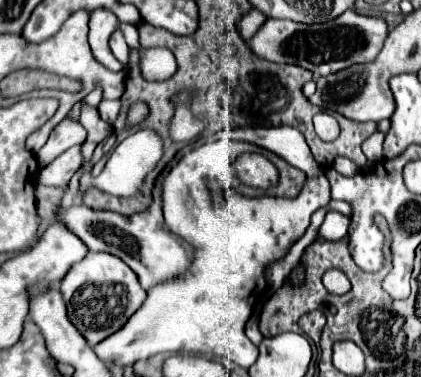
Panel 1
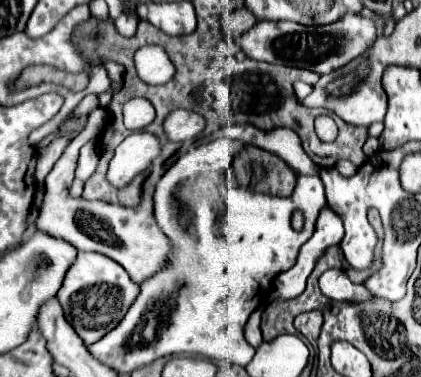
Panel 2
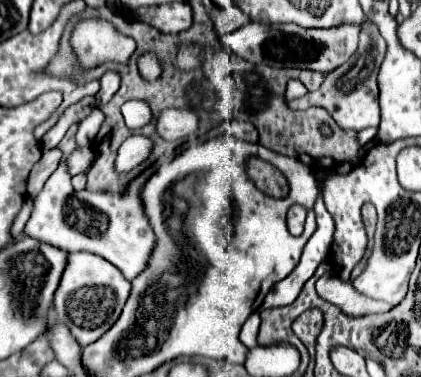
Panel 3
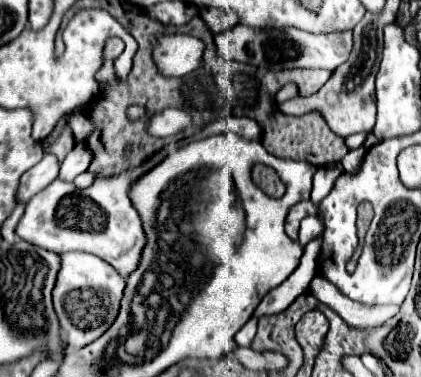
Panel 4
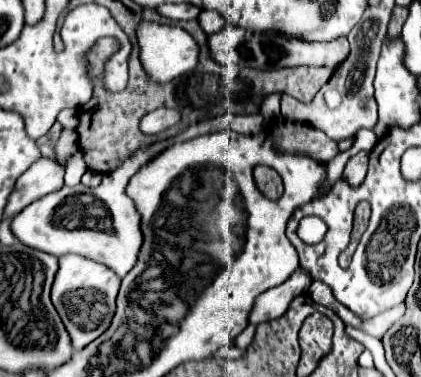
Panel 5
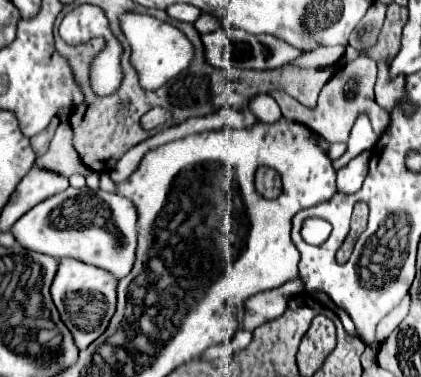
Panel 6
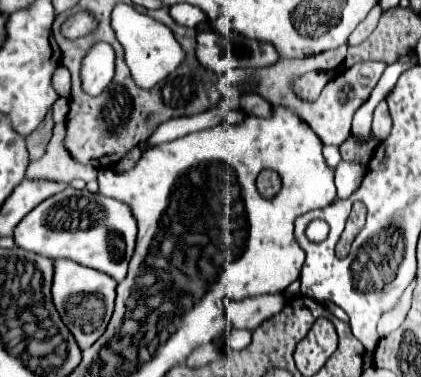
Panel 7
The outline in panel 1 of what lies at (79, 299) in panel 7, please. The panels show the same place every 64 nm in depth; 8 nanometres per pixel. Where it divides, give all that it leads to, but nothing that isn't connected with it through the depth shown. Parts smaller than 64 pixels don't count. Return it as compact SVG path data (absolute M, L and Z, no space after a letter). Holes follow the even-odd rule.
M88 252L84 260L76 262L60 282L60 292L66 302L70 322L80 330L88 346L96 346L120 330L136 308L140 308L146 296L136 274L122 260L104 252Z

